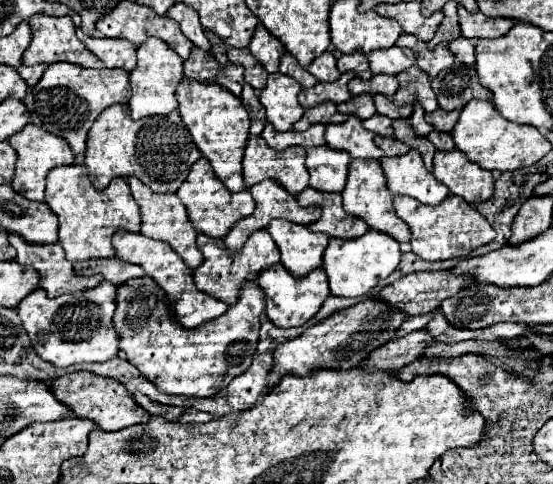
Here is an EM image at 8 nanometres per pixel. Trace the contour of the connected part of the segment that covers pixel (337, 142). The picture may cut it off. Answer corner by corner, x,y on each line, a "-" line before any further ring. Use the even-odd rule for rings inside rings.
348,117
344,123
326,125
326,145
332,149
344,149
350,157
380,159
384,155
384,151
374,143
374,133
364,129
358,117

